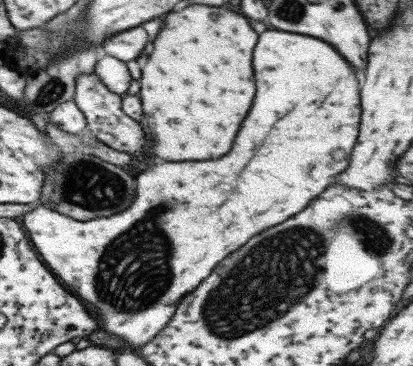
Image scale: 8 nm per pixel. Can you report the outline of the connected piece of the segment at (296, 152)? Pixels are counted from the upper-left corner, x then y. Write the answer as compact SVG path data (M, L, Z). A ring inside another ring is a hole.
M267 27L262 33L258 34L258 41L252 53L252 69L254 69L254 81L256 81L256 95L252 101L252 107L248 111L248 117L242 121L238 135L234 139L232 149L222 155L220 159L208 159L202 163L160 163L152 165L146 171L136 171L136 197L130 203L126 211L115 213L110 217L94 217L88 221L76 221L67 215L62 215L56 210L50 210L44 207L35 207L30 213L22 214L22 227L25 227L26 233L33 249L40 256L48 270L51 271L58 282L64 288L78 297L80 301L92 305L88 307L94 319L98 319L99 329L106 331L109 335L116 335L122 339L121 349L129 350L136 347L142 347L148 343L164 326L169 322L170 316L174 313L178 302L187 293L190 293L194 287L212 271L212 267L222 261L228 253L238 249L246 239L264 231L266 227L272 227L276 223L282 223L285 219L296 215L306 206L310 205L314 198L326 189L326 187L335 184L336 177L348 167L349 155L356 133L358 133L359 117L361 112L359 100L359 86L361 78L355 74L355 69L338 53L334 47L328 43L320 41L314 36L302 35L297 33L285 32L282 30Z

